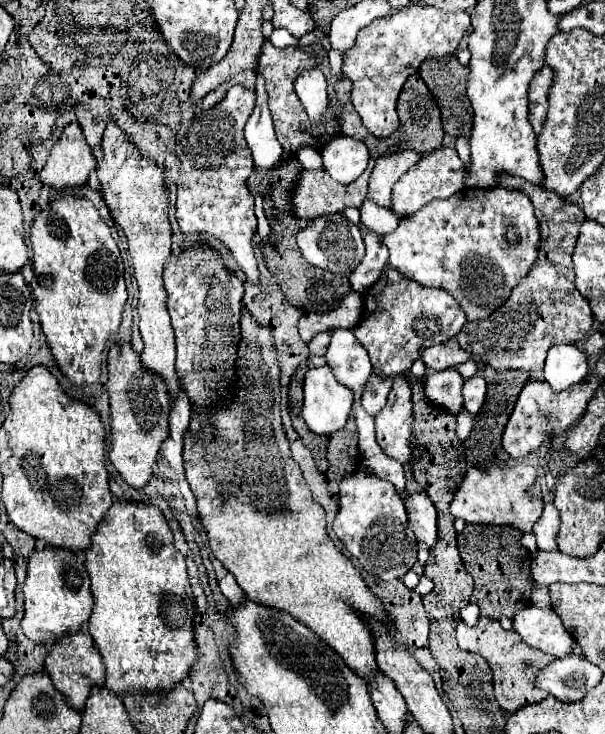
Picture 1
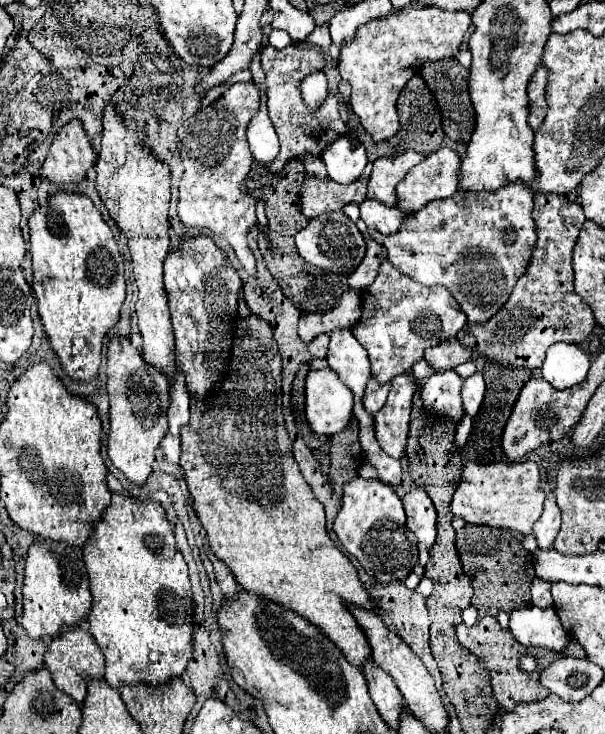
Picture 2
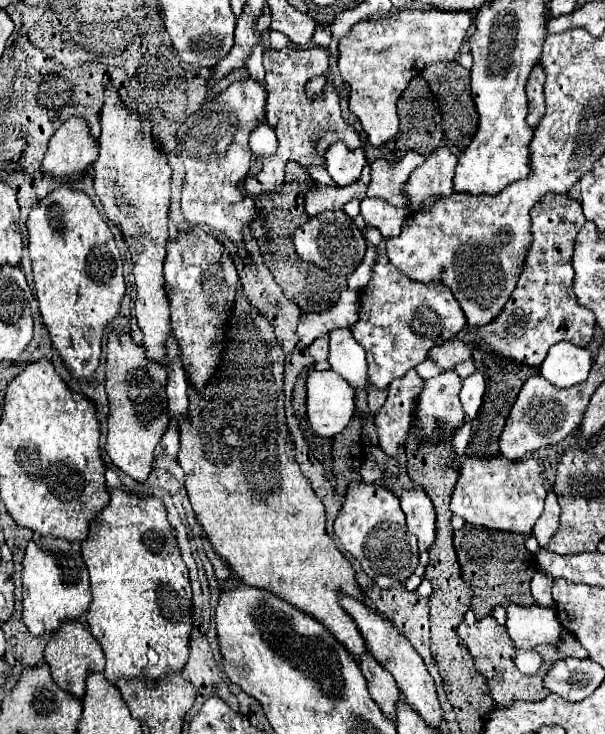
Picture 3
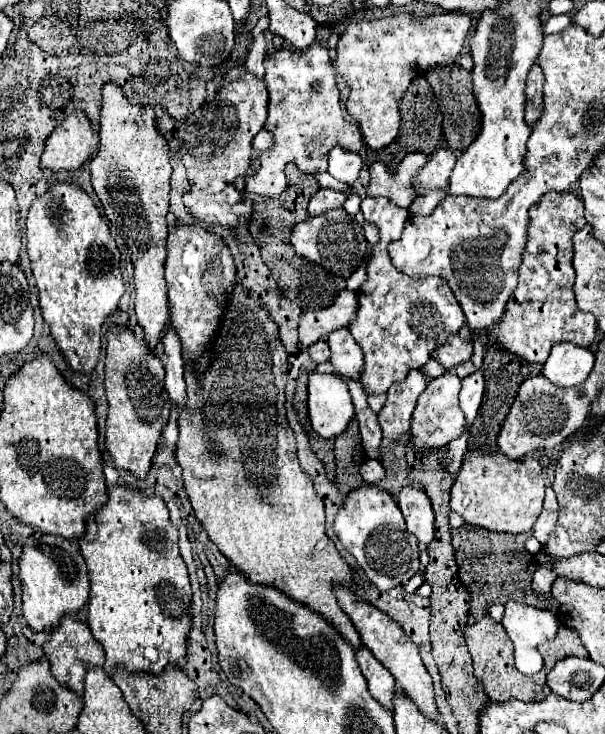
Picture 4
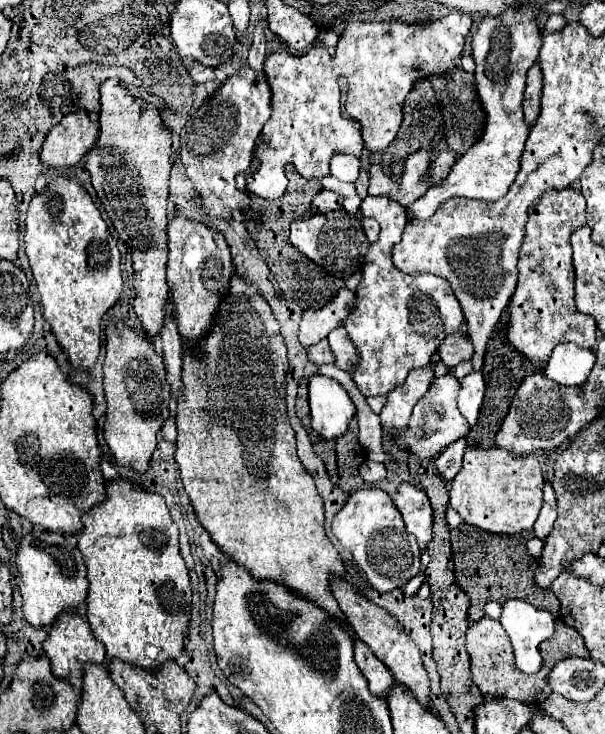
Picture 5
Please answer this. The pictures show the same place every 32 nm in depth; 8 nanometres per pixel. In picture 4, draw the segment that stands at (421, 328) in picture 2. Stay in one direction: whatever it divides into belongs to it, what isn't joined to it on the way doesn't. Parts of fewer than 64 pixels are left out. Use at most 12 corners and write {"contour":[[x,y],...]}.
{"contour":[[364,198],[378,224],[358,312],[366,394],[422,368],[466,318],[446,280],[390,262],[408,210]]}

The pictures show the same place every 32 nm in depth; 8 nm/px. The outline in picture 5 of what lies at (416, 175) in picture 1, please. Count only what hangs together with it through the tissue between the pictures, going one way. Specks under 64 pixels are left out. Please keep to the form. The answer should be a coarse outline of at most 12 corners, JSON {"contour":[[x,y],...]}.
{"contour":[[438,152],[428,172],[434,184],[442,184],[456,154]]}

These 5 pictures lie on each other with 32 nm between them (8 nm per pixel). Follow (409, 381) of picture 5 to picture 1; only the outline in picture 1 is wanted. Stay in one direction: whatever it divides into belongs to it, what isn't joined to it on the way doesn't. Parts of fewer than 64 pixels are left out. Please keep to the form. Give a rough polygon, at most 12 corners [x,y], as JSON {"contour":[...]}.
{"contour":[[394,376],[388,404],[376,414],[376,440],[386,456],[410,462],[412,388]]}

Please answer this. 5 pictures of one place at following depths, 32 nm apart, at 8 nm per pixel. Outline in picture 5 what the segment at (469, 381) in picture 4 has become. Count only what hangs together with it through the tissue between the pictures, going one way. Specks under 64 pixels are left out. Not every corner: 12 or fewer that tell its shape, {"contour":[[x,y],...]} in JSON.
{"contour":[[480,372],[460,380],[458,410],[466,422],[478,422],[486,390]]}

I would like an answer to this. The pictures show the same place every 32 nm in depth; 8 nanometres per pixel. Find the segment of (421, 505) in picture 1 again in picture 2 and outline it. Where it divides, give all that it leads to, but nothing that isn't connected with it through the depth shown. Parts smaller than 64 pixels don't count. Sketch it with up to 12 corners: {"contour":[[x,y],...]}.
{"contour":[[422,488],[402,498],[406,528],[428,548],[436,510]]}

